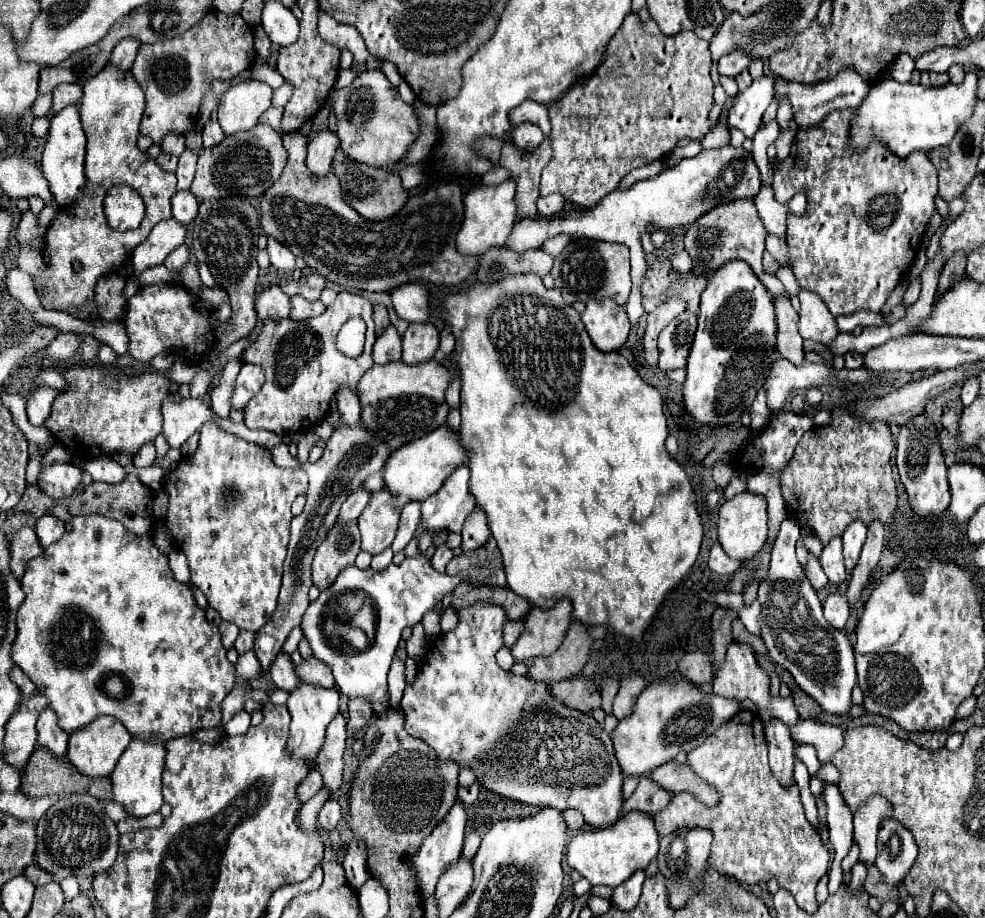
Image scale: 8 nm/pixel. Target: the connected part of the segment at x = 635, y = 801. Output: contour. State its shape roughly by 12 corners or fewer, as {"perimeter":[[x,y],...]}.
{"perimeter":[[649,776],[639,778],[633,796],[621,812],[631,810],[655,816],[669,806],[671,792]]}

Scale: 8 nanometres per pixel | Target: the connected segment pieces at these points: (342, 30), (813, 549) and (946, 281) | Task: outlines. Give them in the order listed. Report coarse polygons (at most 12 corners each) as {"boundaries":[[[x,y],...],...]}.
{"boundaries":[[[319,16],[323,40],[353,52],[357,64],[367,64],[369,52],[355,28]],[[814,535],[800,536],[806,548],[819,557],[823,545]],[[957,252],[947,260],[935,298],[939,298],[943,288],[953,284],[965,274],[967,256]]]}

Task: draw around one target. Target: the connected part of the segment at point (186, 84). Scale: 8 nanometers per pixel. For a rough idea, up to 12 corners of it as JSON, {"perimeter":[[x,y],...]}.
{"perimeter":[[211,10],[143,44],[141,134],[193,128],[213,78],[255,60],[253,28]]}

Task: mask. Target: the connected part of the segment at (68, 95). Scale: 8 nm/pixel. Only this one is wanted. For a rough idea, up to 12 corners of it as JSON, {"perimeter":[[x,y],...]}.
{"perimeter":[[59,84],[53,88],[55,114],[79,102],[83,96],[79,84]]}

